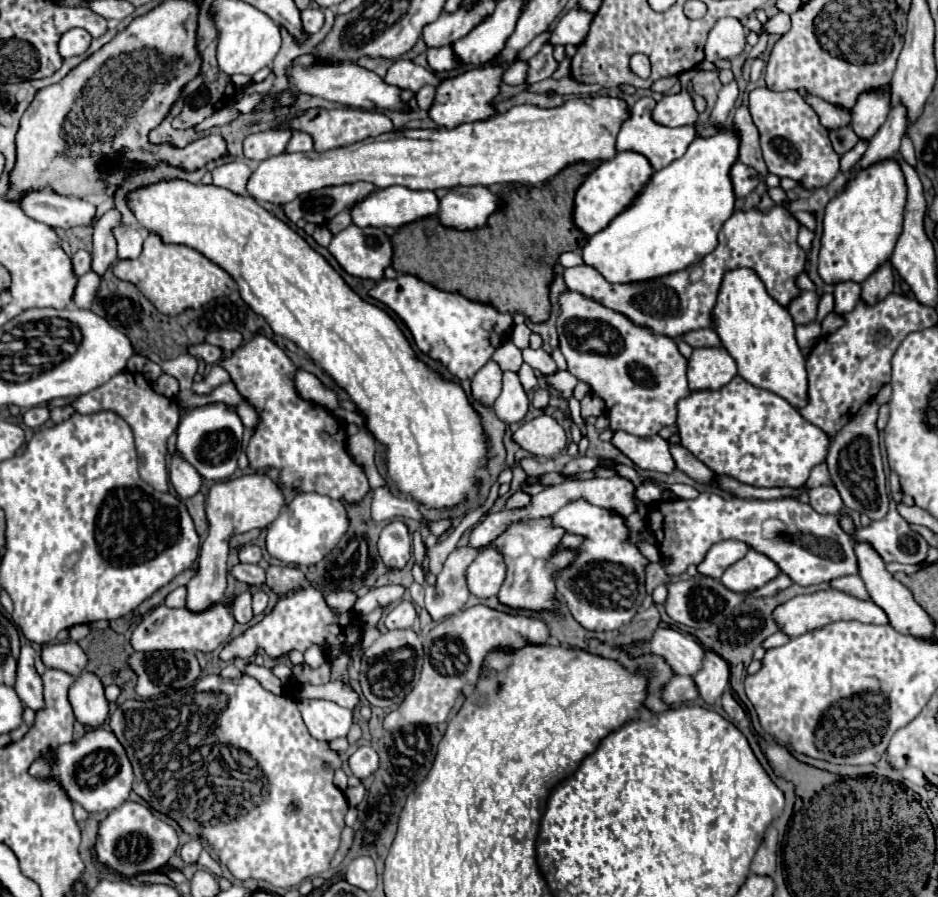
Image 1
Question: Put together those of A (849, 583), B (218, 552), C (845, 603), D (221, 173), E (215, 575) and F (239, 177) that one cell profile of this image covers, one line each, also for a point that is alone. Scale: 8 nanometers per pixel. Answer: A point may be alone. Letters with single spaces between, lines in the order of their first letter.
A
B E
C
D F

